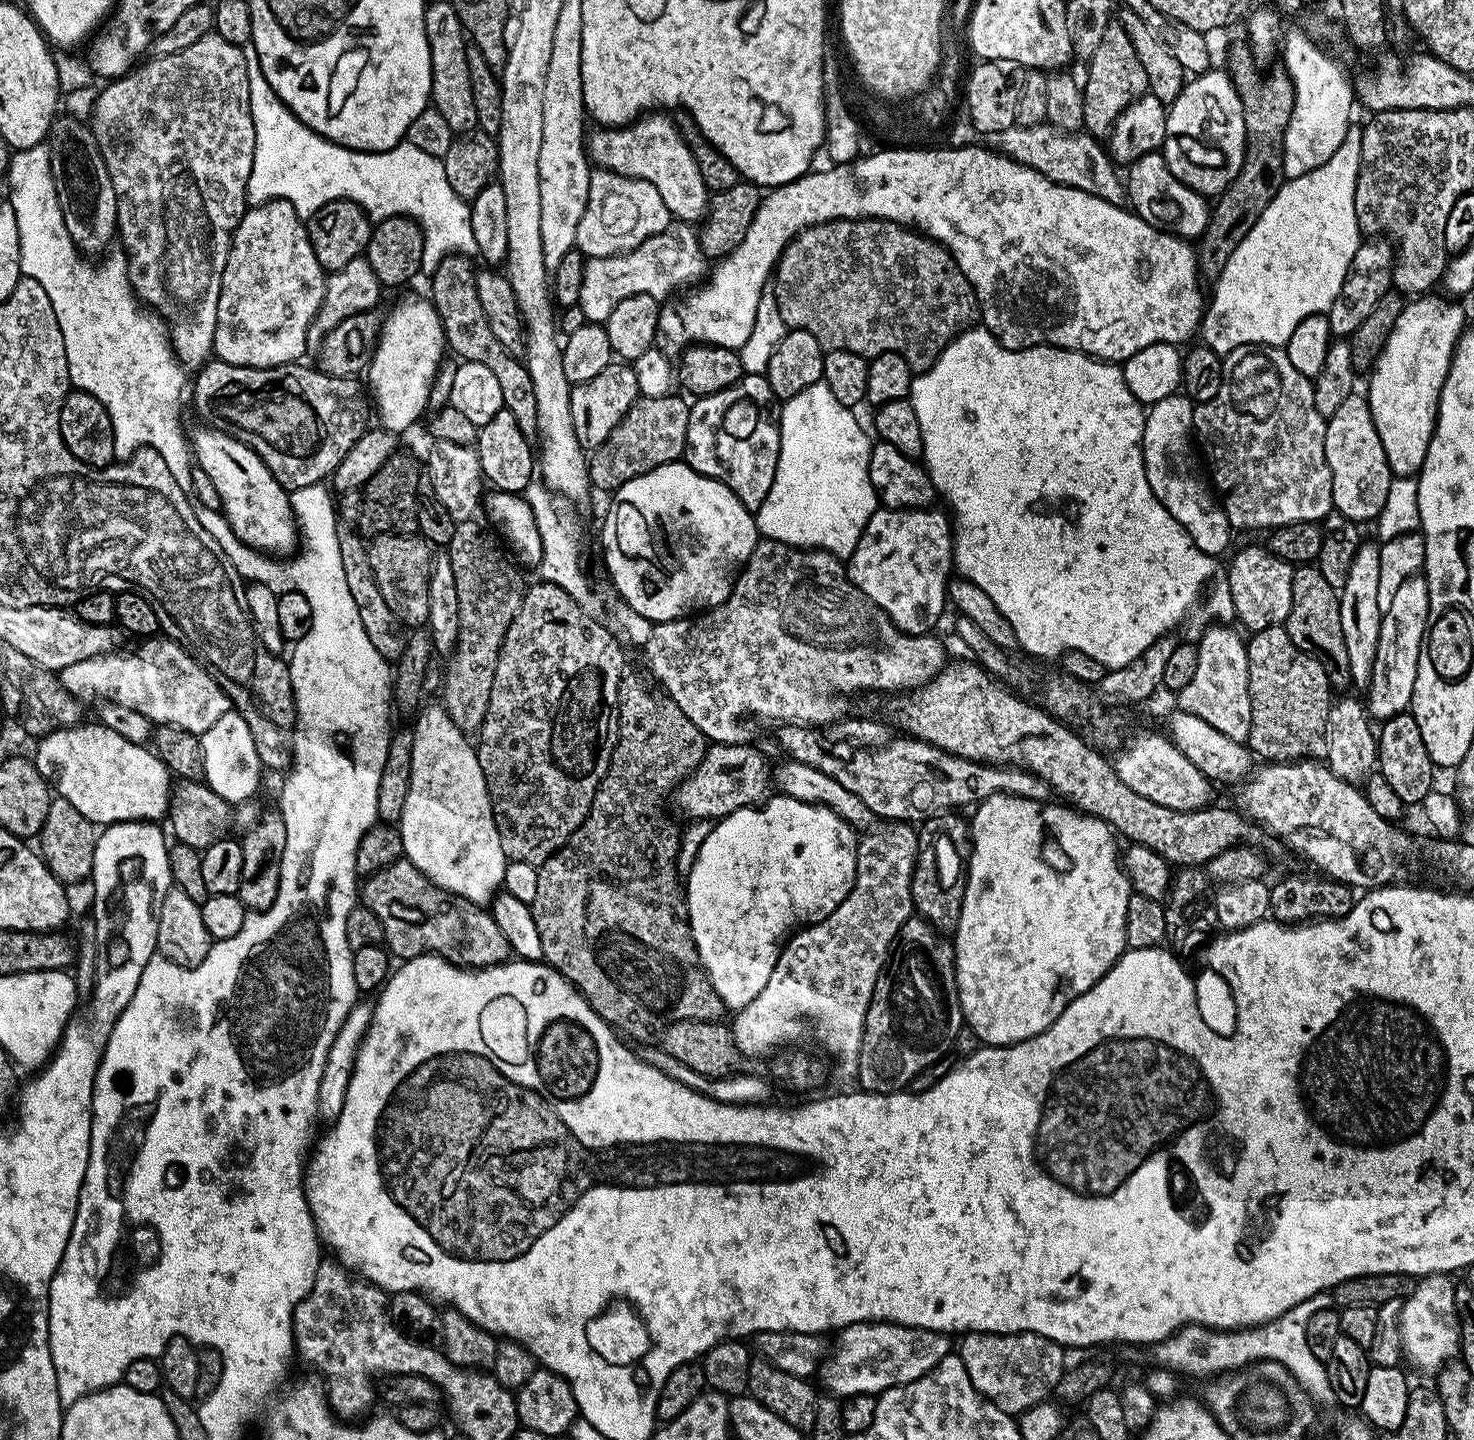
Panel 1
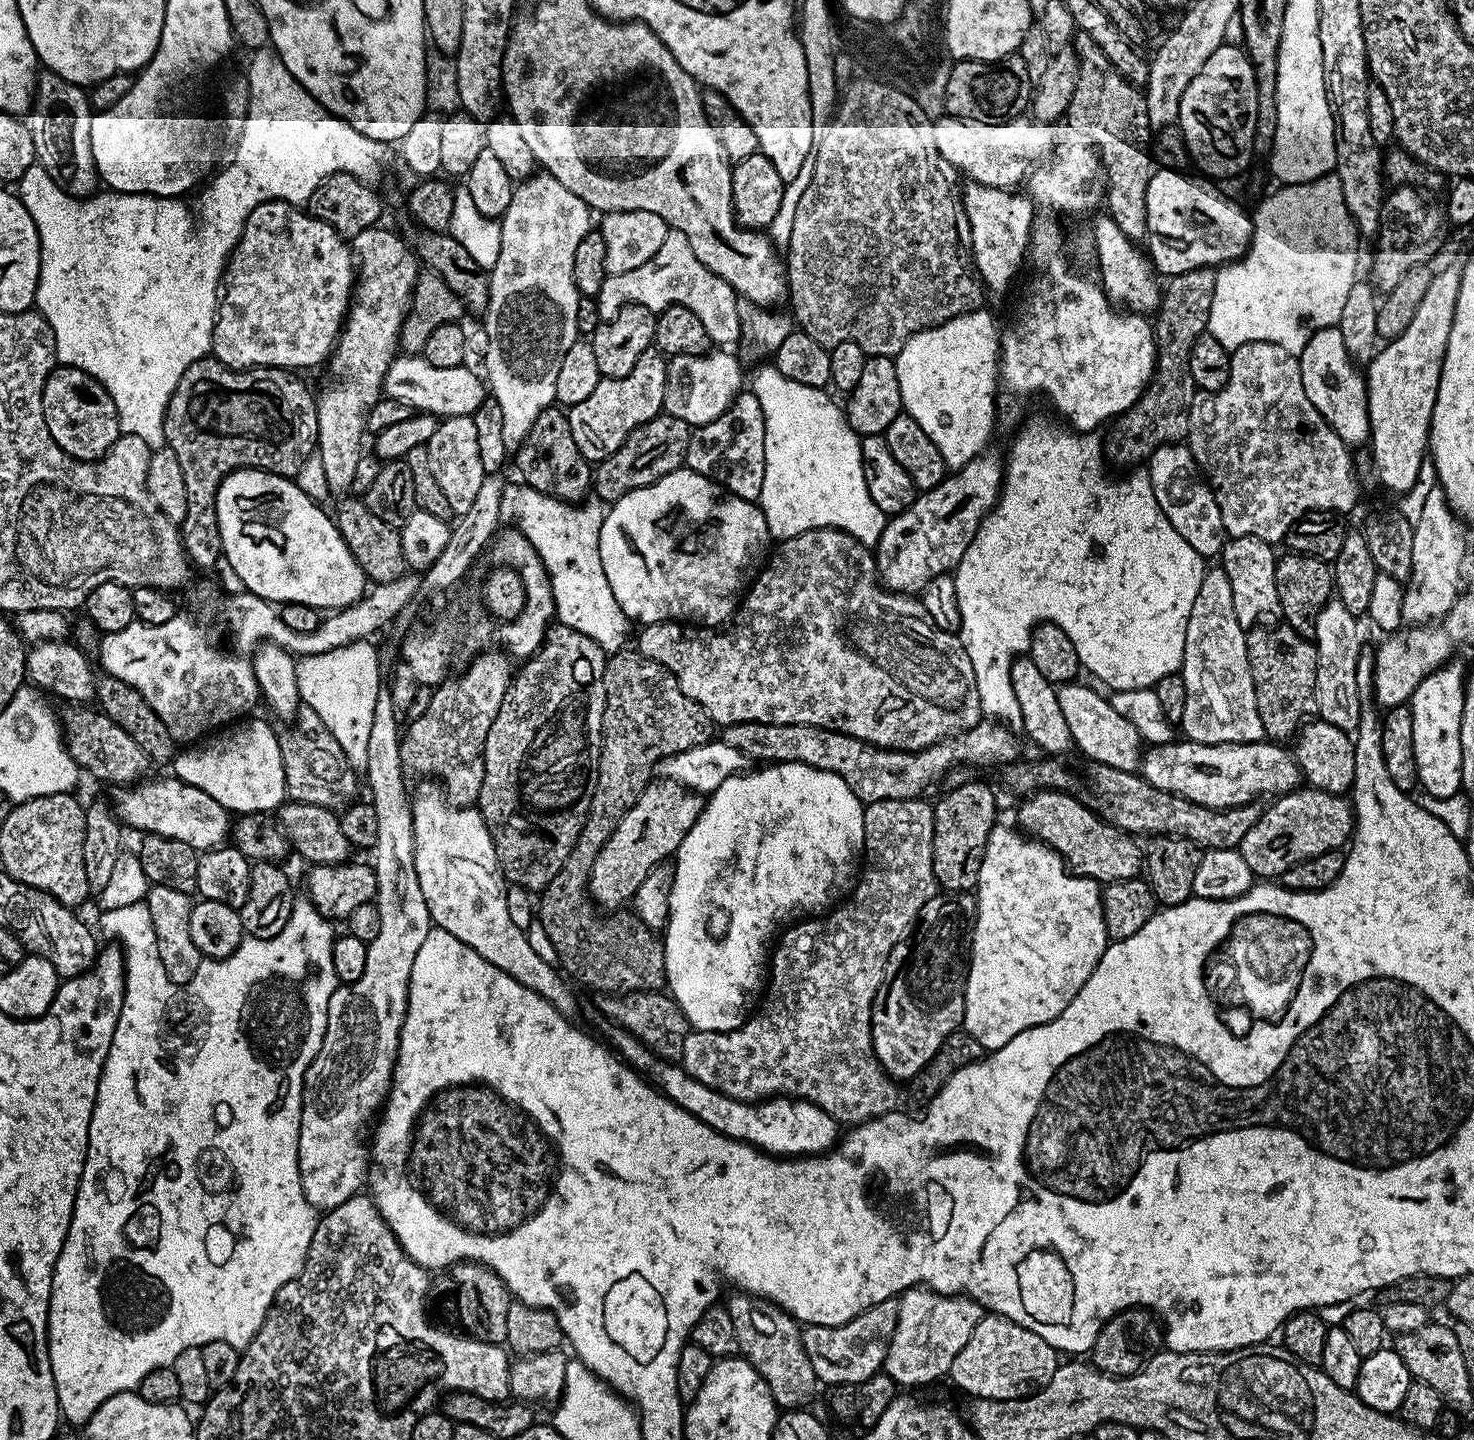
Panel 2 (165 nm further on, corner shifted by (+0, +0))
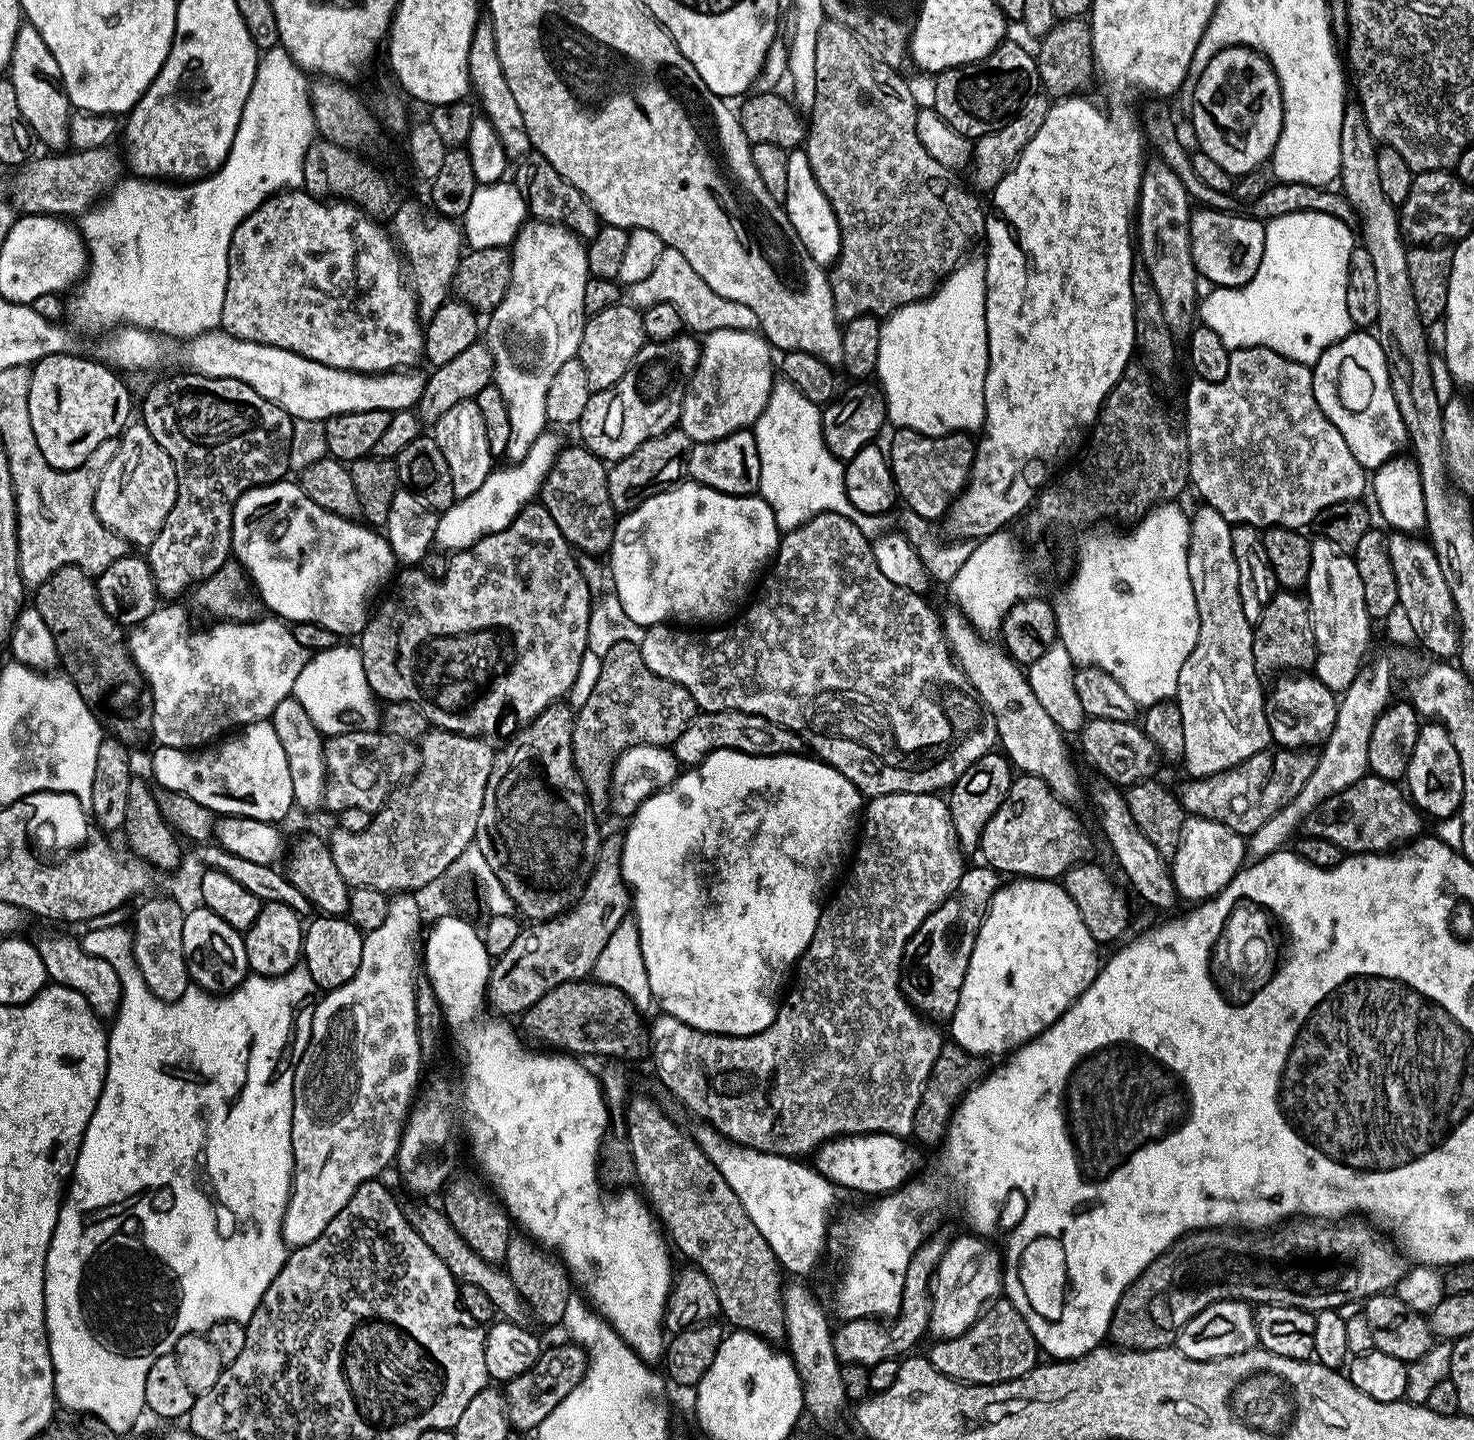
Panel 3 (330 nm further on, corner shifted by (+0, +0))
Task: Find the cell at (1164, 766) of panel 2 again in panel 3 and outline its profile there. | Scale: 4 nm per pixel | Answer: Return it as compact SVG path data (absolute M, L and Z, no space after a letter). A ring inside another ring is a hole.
M1091 718L1085 719L1084 726L1078 732L1080 738L1080 748L1084 751L1085 756L1094 767L1100 771L1099 775L1107 780L1109 784L1117 786L1131 786L1139 782L1139 780L1147 780L1155 777L1156 767L1162 761L1162 753L1160 749L1154 746L1154 742L1150 740L1148 735L1144 733L1143 727L1139 723L1131 720L1111 720L1110 718Z

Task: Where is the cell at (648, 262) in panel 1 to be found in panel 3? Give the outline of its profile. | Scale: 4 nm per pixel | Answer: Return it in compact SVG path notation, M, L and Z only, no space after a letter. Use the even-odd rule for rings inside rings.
M665 247L662 254L658 257L658 262L654 265L654 270L650 270L647 278L642 278L642 282L631 285L631 303L643 310L655 304L673 304L682 314L685 329L691 330L696 334L707 334L714 330L746 330L755 332L759 329L758 314L750 310L750 306L742 306L742 302L734 302L730 298L722 298L722 294L714 294L698 274L678 254L678 250ZM693 328L693 329L692 329Z

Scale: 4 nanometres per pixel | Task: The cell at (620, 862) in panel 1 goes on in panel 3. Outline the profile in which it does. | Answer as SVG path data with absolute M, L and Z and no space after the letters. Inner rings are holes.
M618 642L618 646L610 646L610 650L599 661L600 673L588 692L588 704L584 704L575 713L572 721L572 753L574 762L581 776L584 787L593 801L603 801L608 795L612 783L612 765L616 759L628 748L636 744L658 744L661 746L675 745L676 740L690 726L690 722L697 716L698 709L694 698L682 686L654 674L646 662L642 662L640 645L630 642Z

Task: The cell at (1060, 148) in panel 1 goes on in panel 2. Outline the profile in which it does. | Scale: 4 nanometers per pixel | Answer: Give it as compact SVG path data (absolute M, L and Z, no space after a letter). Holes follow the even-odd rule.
M944 115L934 122L934 140L937 143L938 152L953 168L964 173L975 184L990 186L998 189L1013 189L1014 185L1020 185L1031 175L1036 165L1047 159L1048 153L1053 149L1052 130L1038 120L1032 119L1029 115L1019 116L1002 124L974 123L972 121L960 120L955 116Z

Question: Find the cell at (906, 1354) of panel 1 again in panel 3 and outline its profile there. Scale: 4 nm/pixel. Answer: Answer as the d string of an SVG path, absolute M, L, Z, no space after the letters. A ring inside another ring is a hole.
M967 1234L960 1236L949 1243L947 1251L940 1265L936 1267L936 1275L932 1277L932 1305L930 1306L930 1322L928 1323L928 1336L933 1341L958 1338L958 1334L966 1334L970 1326L1001 1295L1004 1286L1004 1262L1002 1252L991 1244L991 1239L980 1234Z

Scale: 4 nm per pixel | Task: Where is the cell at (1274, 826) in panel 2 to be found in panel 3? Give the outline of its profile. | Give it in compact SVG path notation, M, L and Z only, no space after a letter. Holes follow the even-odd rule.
M1369 774L1354 782L1354 786L1346 786L1346 790L1326 798L1306 817L1302 828L1309 836L1334 842L1345 854L1359 854L1391 852L1397 846L1407 845L1425 831L1423 822L1421 813L1399 783Z

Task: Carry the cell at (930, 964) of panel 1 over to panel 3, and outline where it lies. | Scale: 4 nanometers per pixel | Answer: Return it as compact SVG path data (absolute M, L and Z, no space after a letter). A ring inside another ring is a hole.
M987 866L979 867L969 867L962 874L955 892L943 900L908 939L907 964L902 972L905 997L917 1012L936 1022L951 1021L984 913L993 894L1002 887L1001 873Z

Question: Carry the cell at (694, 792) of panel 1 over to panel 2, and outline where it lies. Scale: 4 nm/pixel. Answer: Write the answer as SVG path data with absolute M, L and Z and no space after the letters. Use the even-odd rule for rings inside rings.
M660 778L657 781L657 784L656 781L649 783L629 803L633 804L629 806L628 813L617 819L614 834L610 834L610 838L600 847L588 879L588 895L597 909L623 909L642 886L647 872L675 853L682 838L704 812L706 800L701 793L675 780Z

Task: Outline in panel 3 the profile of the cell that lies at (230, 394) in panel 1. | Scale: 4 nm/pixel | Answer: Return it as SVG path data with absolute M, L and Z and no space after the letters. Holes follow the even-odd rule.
M187 374L188 376L172 376L169 380L160 380L144 396L144 416L142 423L148 427L150 434L154 434L154 442L170 454L170 458L176 467L176 501L166 514L166 522L162 530L154 538L154 542L147 545L146 559L150 570L154 574L154 586L161 597L176 596L183 588L191 589L193 585L204 579L206 576L212 576L223 564L232 556L232 511L238 502L238 498L244 492L249 492L252 488L258 488L262 484L275 484L277 480L285 479L289 475L290 465L288 463L288 451L290 450L290 438L292 437L292 417L282 410L280 404L270 402L262 398L246 382L238 382L234 378L210 378L209 376L197 376Z

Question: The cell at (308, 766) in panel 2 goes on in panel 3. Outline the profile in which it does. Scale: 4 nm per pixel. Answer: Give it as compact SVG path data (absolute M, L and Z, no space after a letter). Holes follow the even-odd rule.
M383 730L370 732L347 732L337 736L329 736L324 740L324 760L327 770L323 807L329 808L332 814L342 810L357 808L373 814L380 811L381 806L388 801L389 796L405 782L415 776L420 768L420 749L411 740L399 740L387 736Z

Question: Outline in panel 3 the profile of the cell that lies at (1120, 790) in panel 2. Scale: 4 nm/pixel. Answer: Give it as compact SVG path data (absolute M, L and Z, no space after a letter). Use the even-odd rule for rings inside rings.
M1269 746L1224 772L1185 779L1185 784L1178 788L1178 799L1188 816L1222 822L1247 838L1258 830L1258 826L1270 822L1270 818L1306 786L1310 774L1314 774L1316 758L1317 753L1306 748Z

